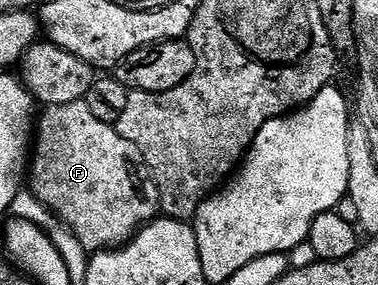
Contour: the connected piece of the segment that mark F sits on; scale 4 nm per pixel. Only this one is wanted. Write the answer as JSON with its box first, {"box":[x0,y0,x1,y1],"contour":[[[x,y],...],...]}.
{"box":[27,101,159,251],"contour":[[[76,101],[66,105],[50,105],[44,112],[42,117],[40,114],[35,125],[35,144],[31,149],[31,164],[27,169],[27,185],[33,196],[38,197],[49,208],[50,213],[56,215],[73,232],[75,239],[79,239],[79,243],[87,251],[108,251],[124,245],[127,241],[132,241],[137,230],[145,228],[159,213],[157,188],[149,169],[145,166],[141,152],[130,141],[123,139],[123,135],[119,135],[114,126],[95,119],[95,115],[91,115],[91,107],[87,107],[85,101]]]}

